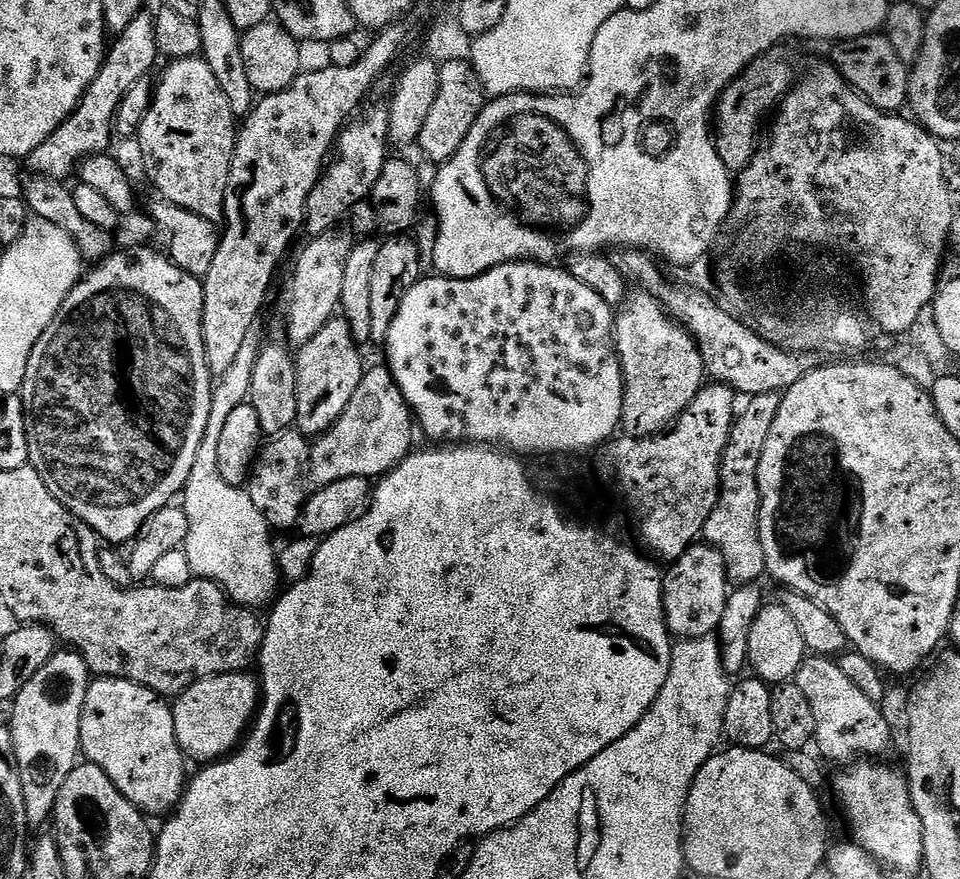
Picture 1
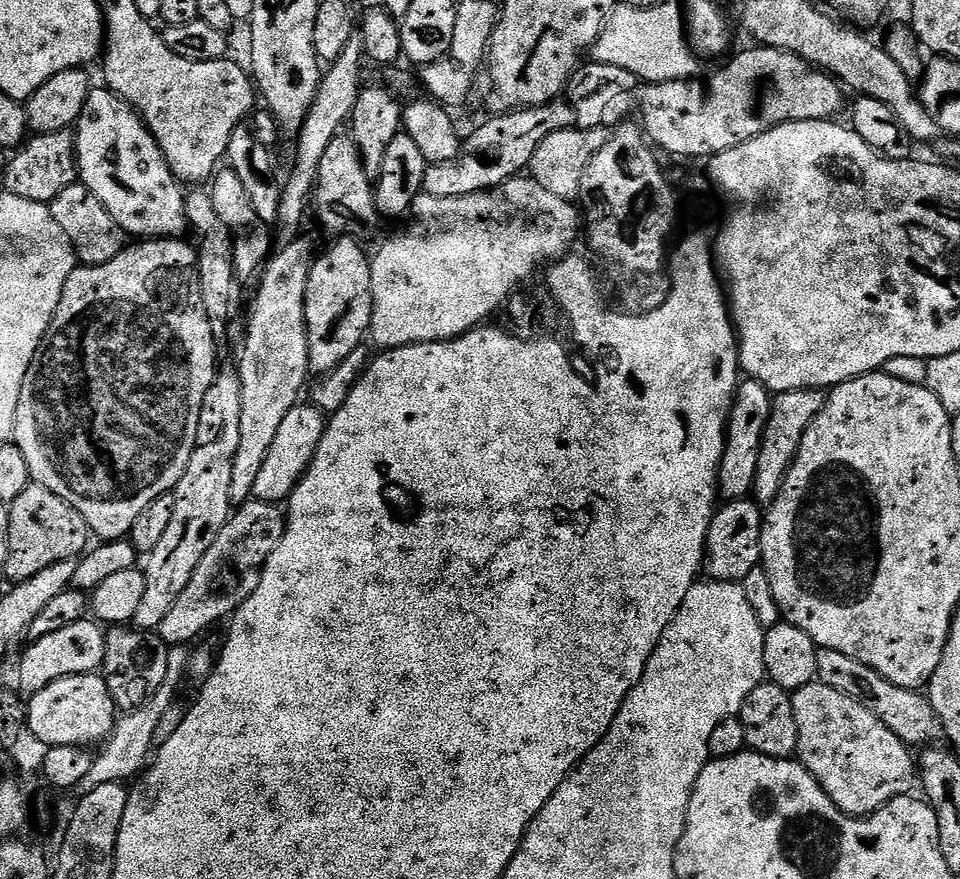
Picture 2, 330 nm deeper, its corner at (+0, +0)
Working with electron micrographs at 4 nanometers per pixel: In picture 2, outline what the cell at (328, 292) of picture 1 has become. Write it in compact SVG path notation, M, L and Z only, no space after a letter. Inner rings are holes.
M341 134L334 137L330 146L326 150L326 155L322 157L322 166L318 166L318 182L314 193L314 216L320 219L320 224L332 235L332 238L341 236L352 236L359 228L368 228L378 217L376 207L376 193L373 181L369 180L366 170L362 166L360 151L351 135Z

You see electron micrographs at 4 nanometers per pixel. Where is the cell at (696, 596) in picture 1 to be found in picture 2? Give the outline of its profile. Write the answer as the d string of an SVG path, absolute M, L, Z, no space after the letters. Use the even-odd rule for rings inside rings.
M752 498L730 500L717 507L708 531L708 544L704 547L704 568L711 579L734 584L744 581L750 570L761 567L760 547L764 517L761 505Z

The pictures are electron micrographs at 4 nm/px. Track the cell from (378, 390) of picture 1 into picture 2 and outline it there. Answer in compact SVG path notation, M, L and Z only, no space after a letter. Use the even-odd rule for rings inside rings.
M300 402L293 407L282 426L278 428L278 434L266 453L266 460L262 464L262 470L254 481L252 496L257 500L265 500L268 504L280 504L287 501L297 484L308 473L312 465L312 459L316 457L320 443L324 438L324 428L316 421L319 415L319 408L308 402Z

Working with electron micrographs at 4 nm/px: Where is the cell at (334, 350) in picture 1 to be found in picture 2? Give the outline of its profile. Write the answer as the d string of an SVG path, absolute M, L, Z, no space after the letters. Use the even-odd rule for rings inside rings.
M341 236L310 270L305 314L309 336L309 366L316 374L332 372L365 343L372 326L372 262L352 236Z

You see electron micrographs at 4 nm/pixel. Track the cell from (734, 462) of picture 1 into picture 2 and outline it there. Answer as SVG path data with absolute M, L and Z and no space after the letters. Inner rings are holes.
M799 388L781 392L773 399L770 422L766 422L766 430L762 434L762 450L758 454L758 474L754 474L754 486L751 491L757 504L767 506L778 498L778 490L782 490L784 475L790 470L798 454L798 446L802 446L802 438L810 422L814 422L814 418L822 410L825 399L825 393L819 388Z

